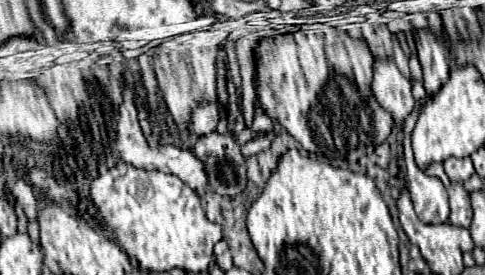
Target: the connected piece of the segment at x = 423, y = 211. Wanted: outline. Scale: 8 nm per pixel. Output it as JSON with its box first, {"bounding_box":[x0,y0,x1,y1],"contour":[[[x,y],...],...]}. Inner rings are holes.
{"bounding_box":[402,81,450,225],"contour":[[[416,81],[412,85],[412,93],[416,97],[416,107],[414,107],[414,113],[410,113],[410,117],[406,117],[404,121],[404,137],[402,137],[408,191],[412,195],[416,215],[422,223],[432,223],[432,225],[446,223],[450,209],[448,209],[448,195],[442,181],[436,177],[426,177],[414,163],[411,134],[418,119],[418,107],[426,99],[422,81]]]}

